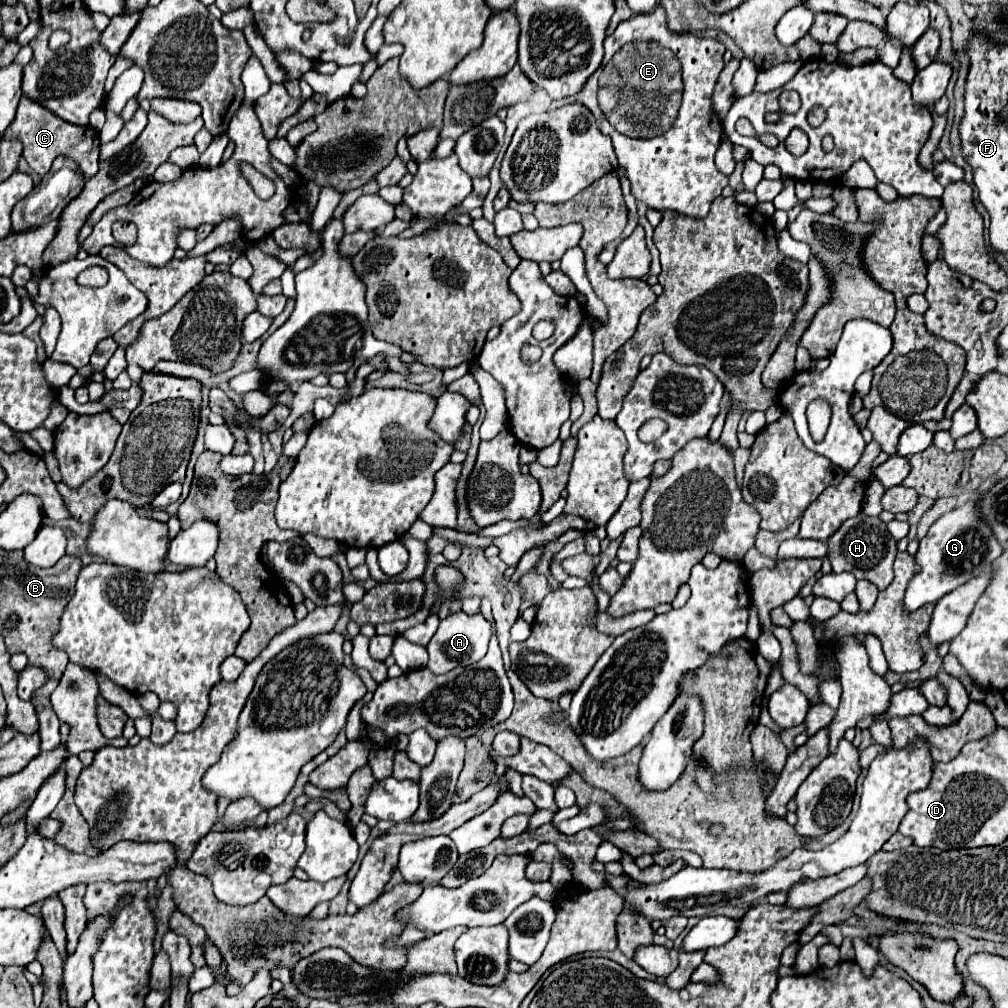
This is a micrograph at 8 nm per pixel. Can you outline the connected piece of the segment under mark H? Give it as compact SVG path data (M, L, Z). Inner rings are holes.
M861 512L859 516L845 520L845 524L827 540L827 558L833 566L833 572L853 572L857 580L865 578L877 584L879 590L885 590L893 580L893 560L897 554L895 544L897 542L889 536L887 526L879 518L871 518Z

